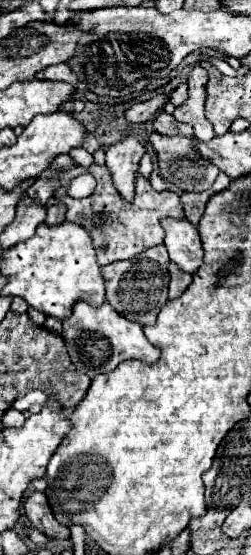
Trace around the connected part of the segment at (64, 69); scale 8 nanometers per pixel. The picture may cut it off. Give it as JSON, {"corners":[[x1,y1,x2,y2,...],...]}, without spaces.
{"corners":[[60,63,60,65,52,65,48,69,42,69,36,77,38,79,50,79,50,81,68,81,74,87,78,85,78,77,76,77,76,73,72,73,68,63]]}

